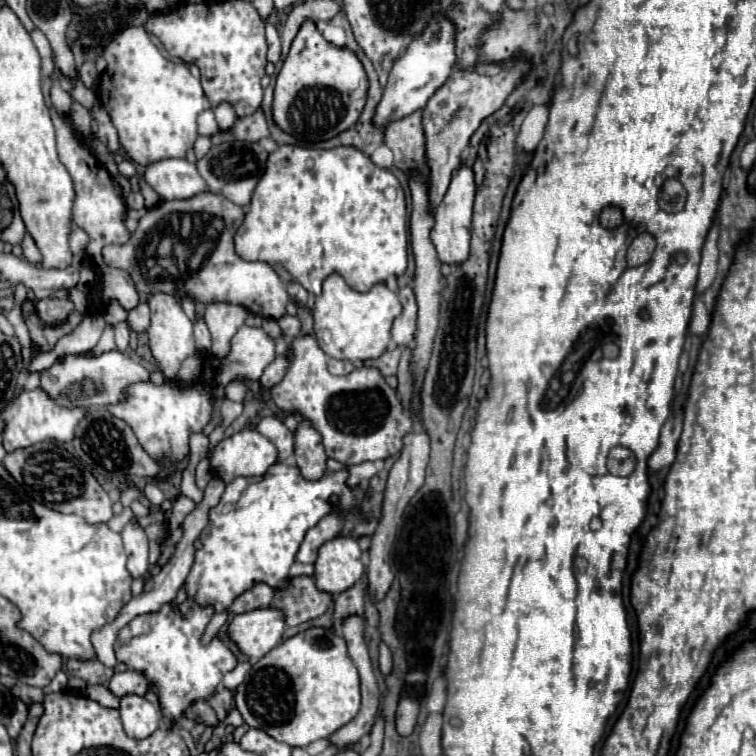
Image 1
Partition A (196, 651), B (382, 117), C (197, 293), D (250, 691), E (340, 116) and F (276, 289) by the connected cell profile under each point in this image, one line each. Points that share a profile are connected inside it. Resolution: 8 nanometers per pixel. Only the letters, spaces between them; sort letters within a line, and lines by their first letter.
A
B
C F
D
E

